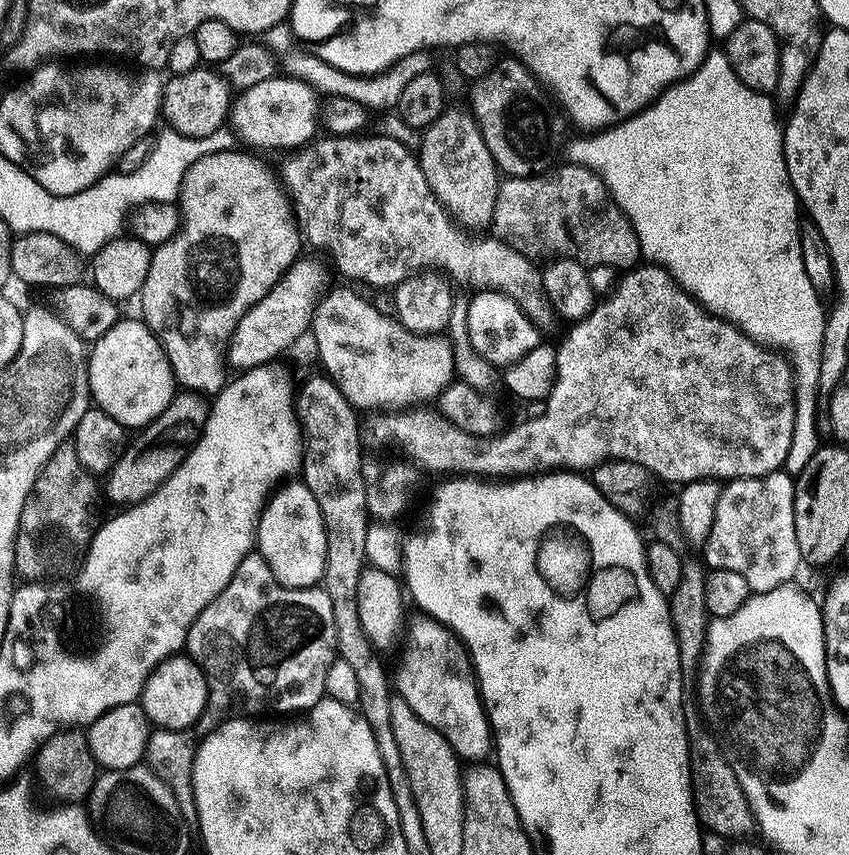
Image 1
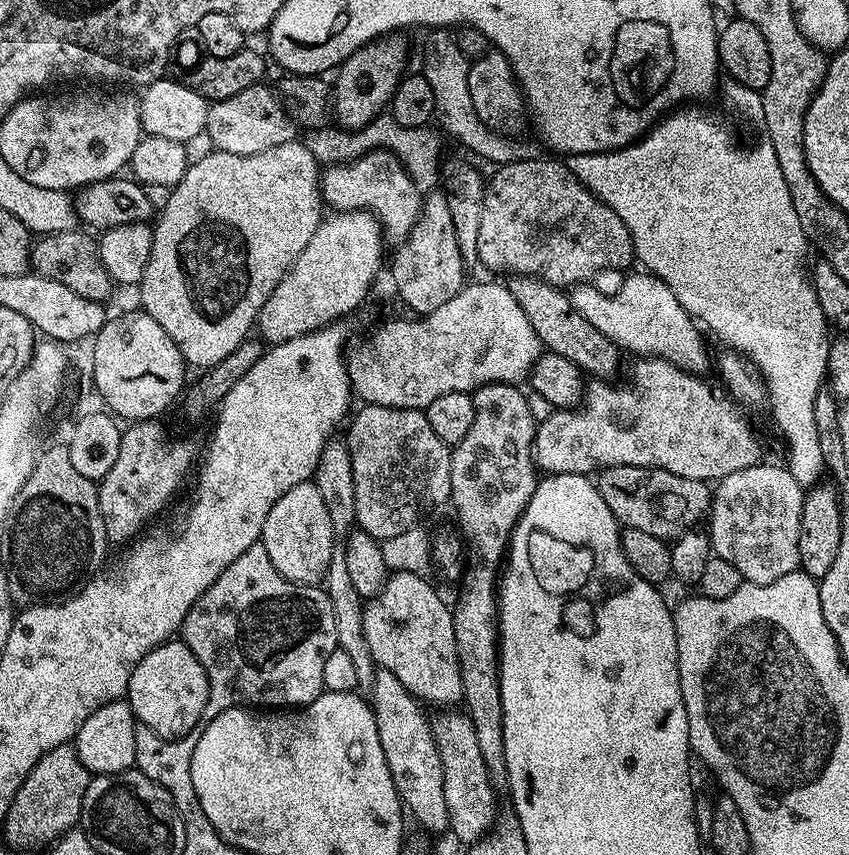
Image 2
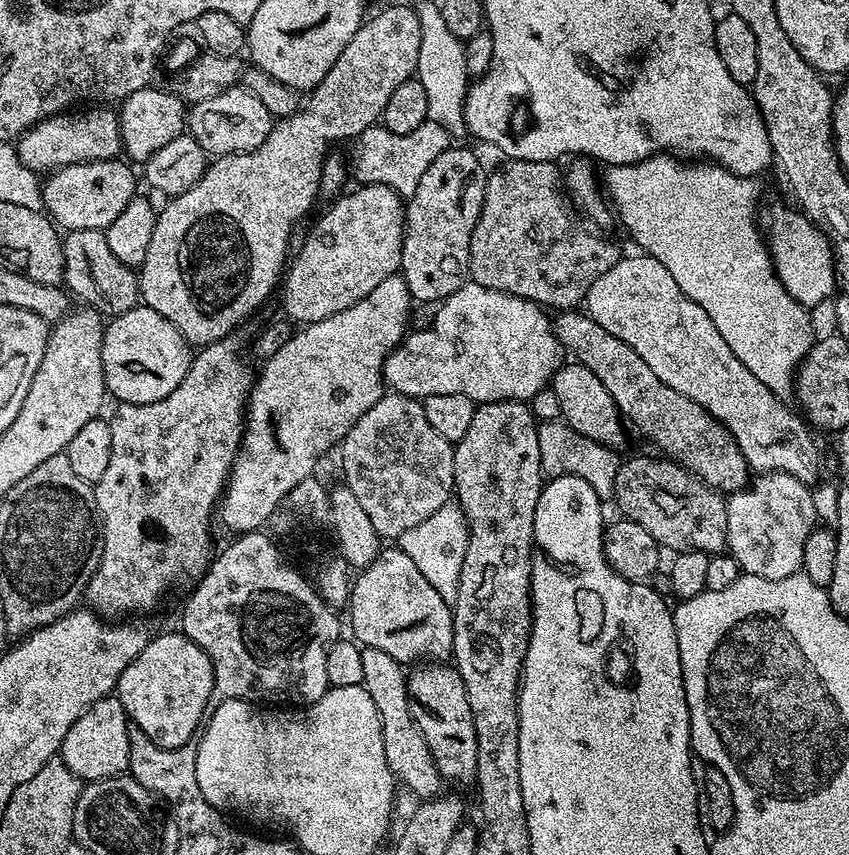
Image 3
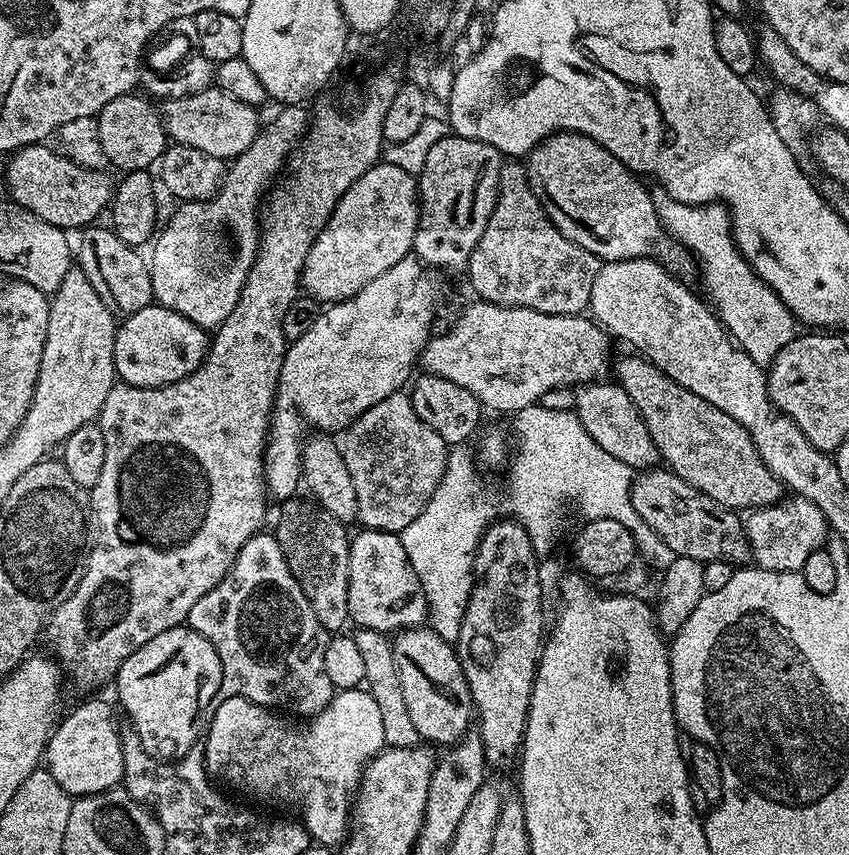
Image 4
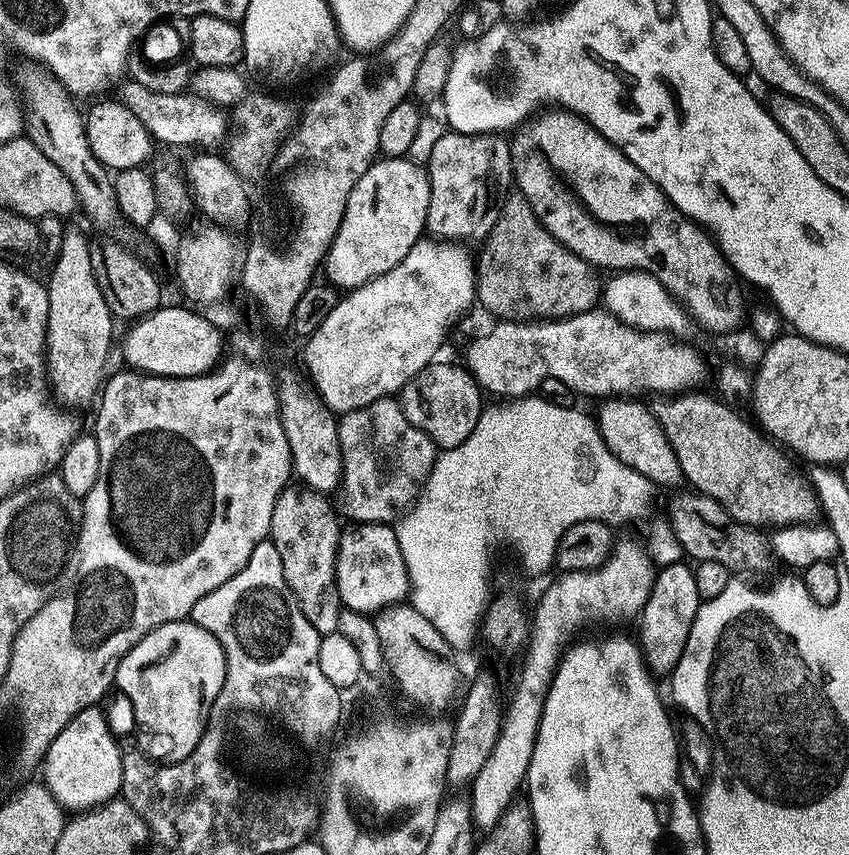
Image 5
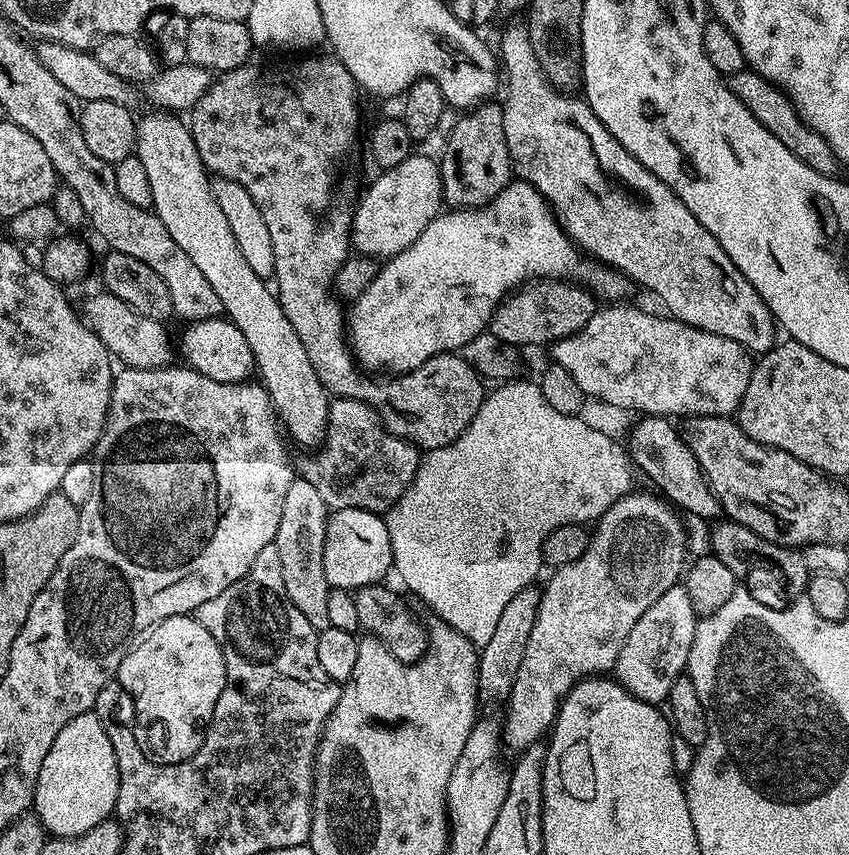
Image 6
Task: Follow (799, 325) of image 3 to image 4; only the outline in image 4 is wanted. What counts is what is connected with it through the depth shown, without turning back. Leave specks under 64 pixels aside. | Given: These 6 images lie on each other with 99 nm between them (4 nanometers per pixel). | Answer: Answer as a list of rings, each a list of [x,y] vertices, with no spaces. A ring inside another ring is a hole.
[[[663,190],[657,191],[654,199],[656,213],[668,235],[694,254],[698,272],[700,268],[700,280],[704,283],[703,295],[724,325],[725,332],[732,337],[737,348],[754,358],[754,362],[762,366],[771,365],[780,348],[796,339],[798,321],[784,305],[782,298],[778,298],[776,291],[748,265],[746,258],[736,249],[727,208],[719,202],[678,202]]]

